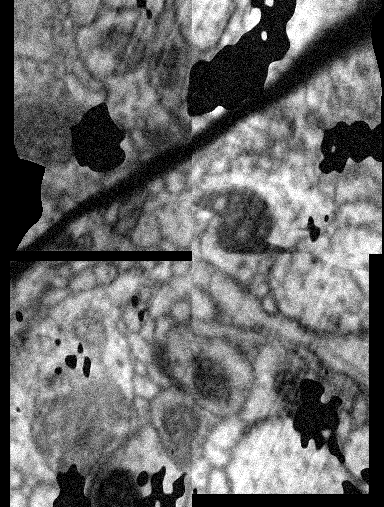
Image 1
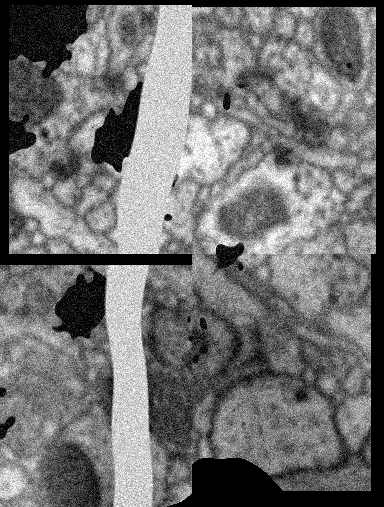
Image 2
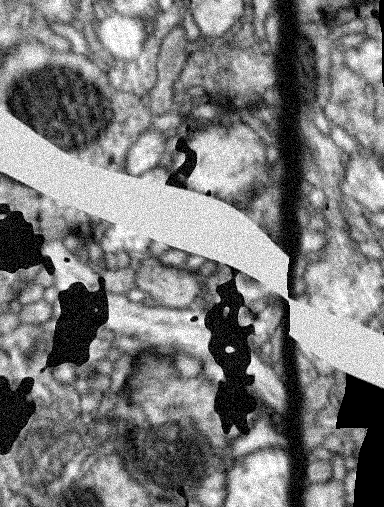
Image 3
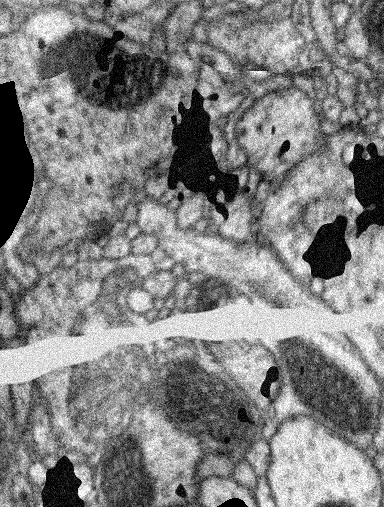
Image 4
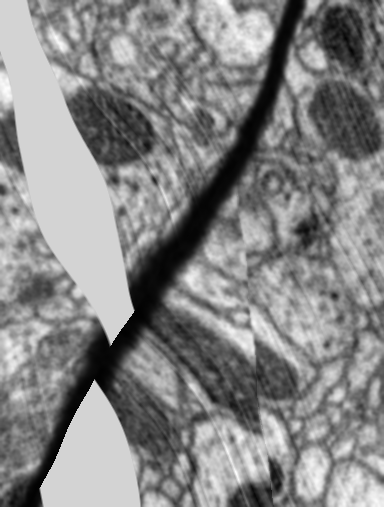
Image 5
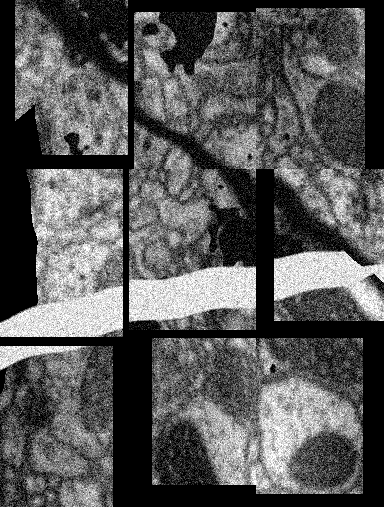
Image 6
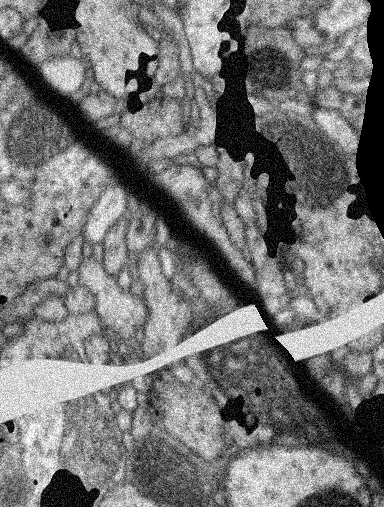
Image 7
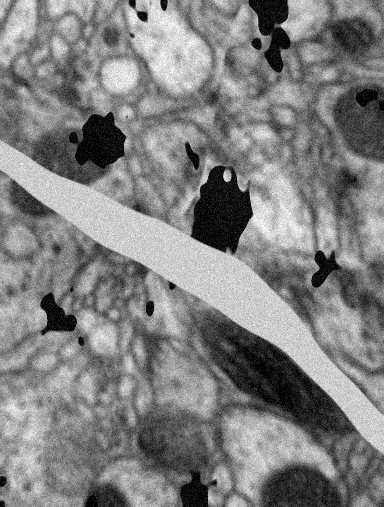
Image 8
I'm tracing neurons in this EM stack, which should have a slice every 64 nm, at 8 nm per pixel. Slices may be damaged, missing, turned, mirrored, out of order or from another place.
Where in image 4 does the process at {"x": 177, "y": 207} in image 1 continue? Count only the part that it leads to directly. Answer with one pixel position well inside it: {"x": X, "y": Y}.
{"x": 235, "y": 217}

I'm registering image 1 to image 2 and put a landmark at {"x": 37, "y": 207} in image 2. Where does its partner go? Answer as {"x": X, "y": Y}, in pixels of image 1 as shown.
{"x": 89, "y": 227}

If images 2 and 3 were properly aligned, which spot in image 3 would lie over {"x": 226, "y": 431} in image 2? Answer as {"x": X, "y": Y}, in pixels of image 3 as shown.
{"x": 249, "y": 503}

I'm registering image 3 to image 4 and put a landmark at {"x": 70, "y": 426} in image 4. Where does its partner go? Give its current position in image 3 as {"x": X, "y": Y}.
{"x": 19, "y": 471}

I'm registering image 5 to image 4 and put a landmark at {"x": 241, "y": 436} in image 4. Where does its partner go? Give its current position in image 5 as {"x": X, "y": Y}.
{"x": 167, "y": 443}

